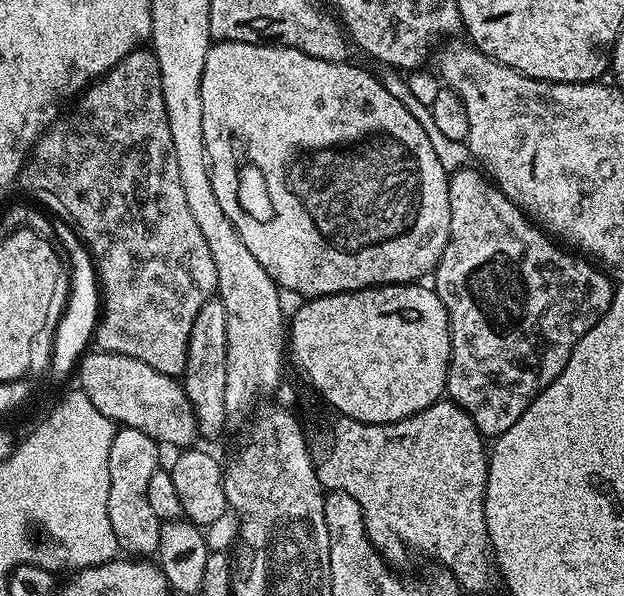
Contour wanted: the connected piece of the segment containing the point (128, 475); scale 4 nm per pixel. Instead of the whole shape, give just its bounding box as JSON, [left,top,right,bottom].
[108,426,162,556]

